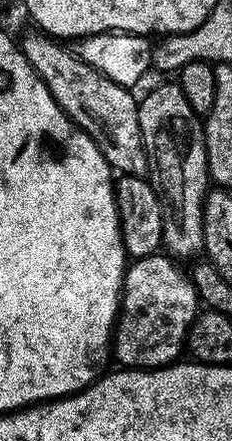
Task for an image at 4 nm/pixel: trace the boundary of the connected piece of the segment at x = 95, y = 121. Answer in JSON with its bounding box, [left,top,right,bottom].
[20,30,148,176]

